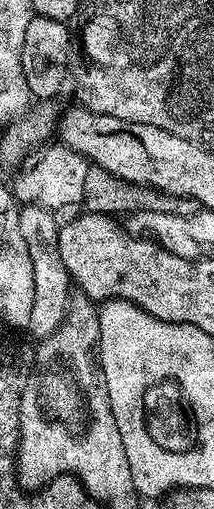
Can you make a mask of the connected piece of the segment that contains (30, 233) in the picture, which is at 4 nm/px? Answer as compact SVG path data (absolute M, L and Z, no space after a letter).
M23 204L18 210L20 219L20 235L24 235L24 243L28 243L28 259L32 259L32 319L30 320L29 332L35 333L35 338L47 337L60 325L70 305L72 296L72 280L69 271L64 267L64 259L60 259L60 247L58 246L58 230L60 221L50 209L39 204Z

